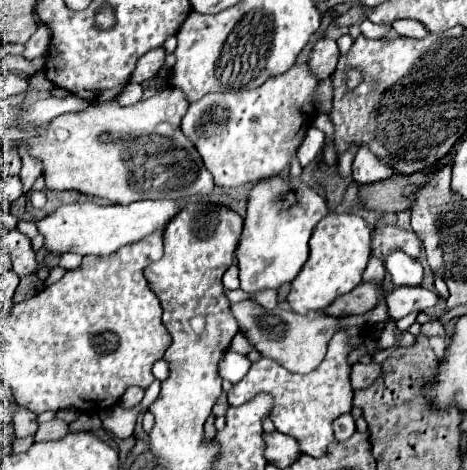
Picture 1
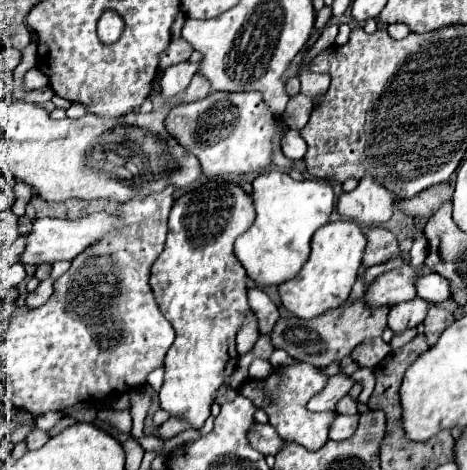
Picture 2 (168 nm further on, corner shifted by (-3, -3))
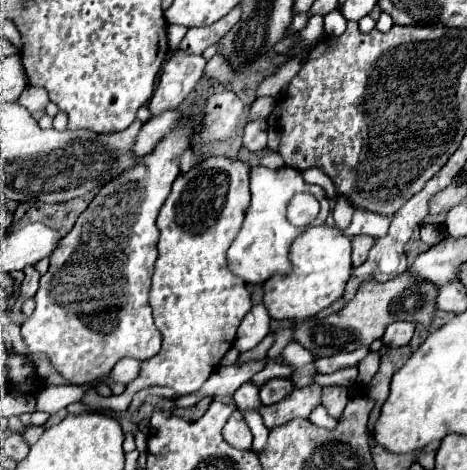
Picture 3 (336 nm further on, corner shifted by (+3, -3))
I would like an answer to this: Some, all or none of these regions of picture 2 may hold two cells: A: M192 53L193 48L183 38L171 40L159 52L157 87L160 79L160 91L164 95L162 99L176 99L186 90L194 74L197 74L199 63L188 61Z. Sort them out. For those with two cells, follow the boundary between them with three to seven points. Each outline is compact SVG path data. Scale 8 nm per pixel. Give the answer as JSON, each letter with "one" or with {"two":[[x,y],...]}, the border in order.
{"A":{"two":[[187,61],[184,60],[171,64],[159,73]]}}

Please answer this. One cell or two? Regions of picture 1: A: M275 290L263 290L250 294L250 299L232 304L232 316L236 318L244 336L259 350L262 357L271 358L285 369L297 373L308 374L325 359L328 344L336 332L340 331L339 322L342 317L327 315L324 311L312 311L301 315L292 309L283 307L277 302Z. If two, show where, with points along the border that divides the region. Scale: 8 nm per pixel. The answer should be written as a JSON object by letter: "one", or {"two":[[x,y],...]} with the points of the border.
{"A":{"two":[[249,299],[268,309],[279,306]]}}

